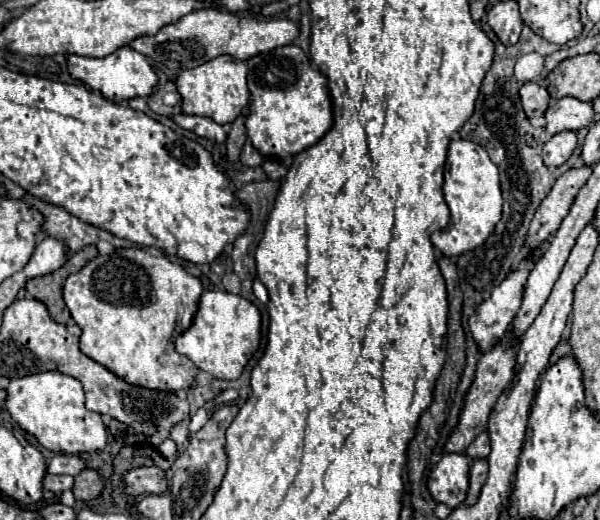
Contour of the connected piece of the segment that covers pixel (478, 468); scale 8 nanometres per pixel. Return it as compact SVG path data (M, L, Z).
M473 458L471 464L471 480L469 480L469 492L465 504L475 504L483 484L487 480L487 460L485 458Z

